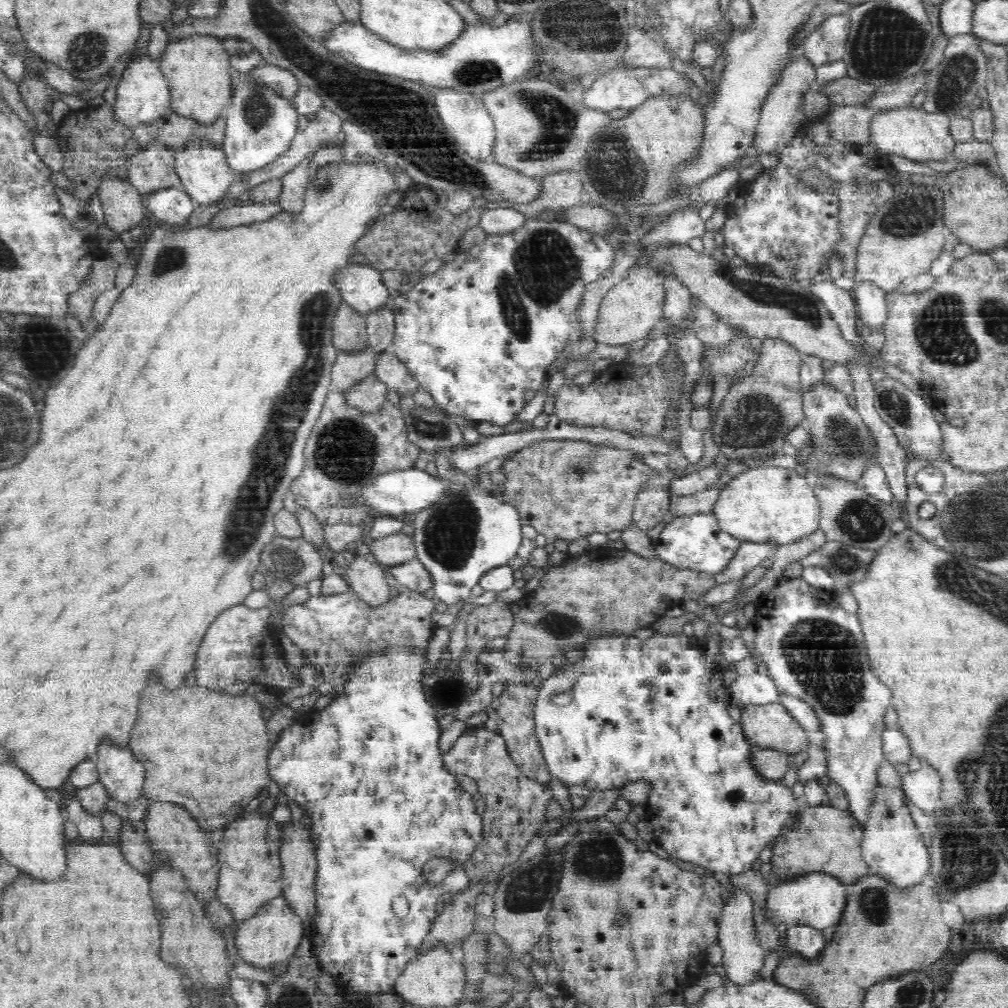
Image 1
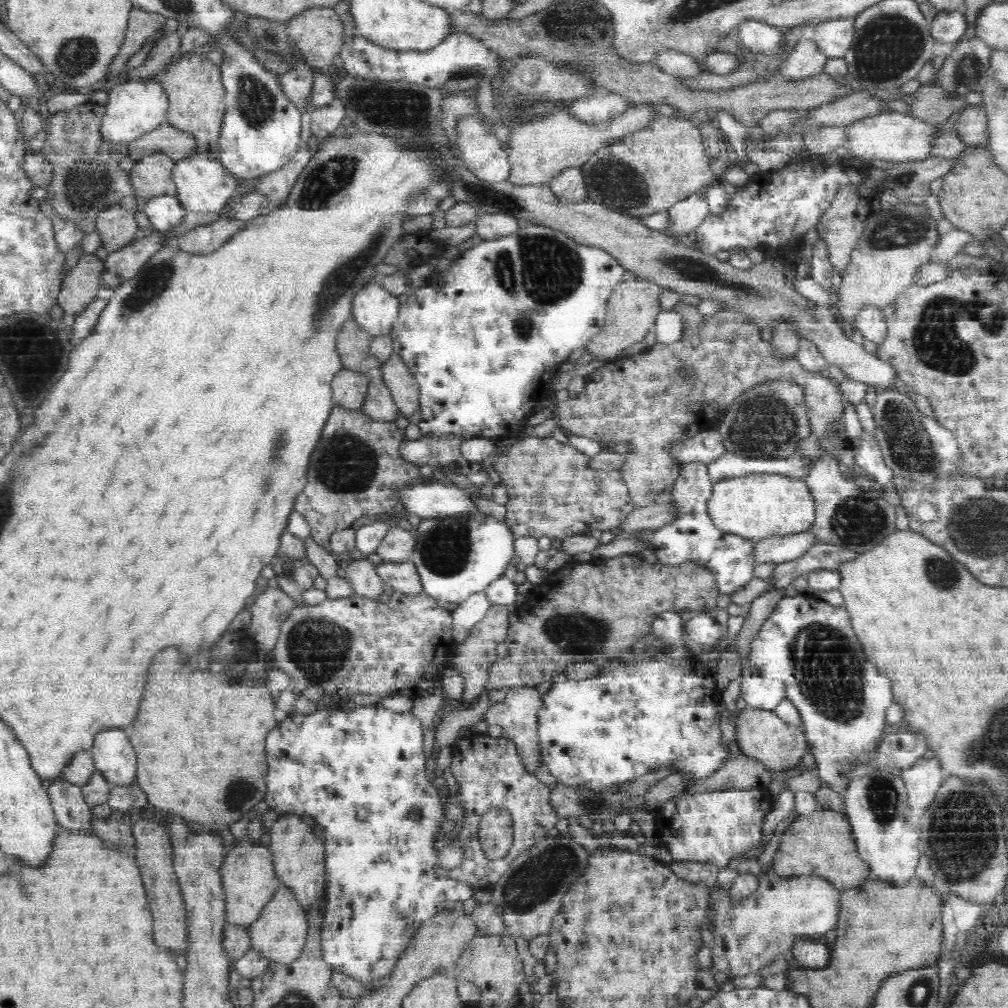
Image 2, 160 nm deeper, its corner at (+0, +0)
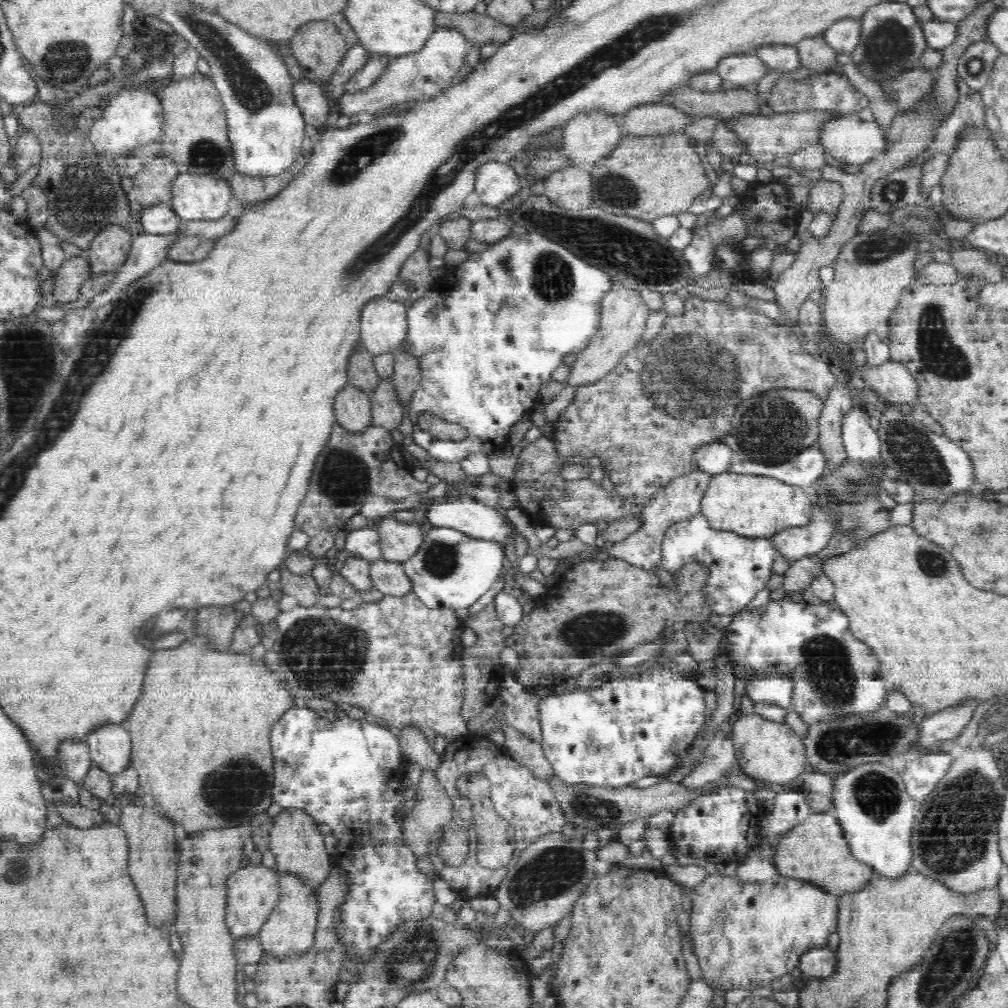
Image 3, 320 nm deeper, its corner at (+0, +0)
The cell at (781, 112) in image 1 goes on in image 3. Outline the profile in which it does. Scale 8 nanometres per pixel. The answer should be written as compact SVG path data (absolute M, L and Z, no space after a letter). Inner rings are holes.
M817 34L798 42L795 47L800 56L800 66L824 73L837 61L837 52L828 45L823 34Z

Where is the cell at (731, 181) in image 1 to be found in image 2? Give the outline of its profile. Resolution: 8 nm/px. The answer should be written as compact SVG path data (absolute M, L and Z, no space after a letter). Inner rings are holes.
M698 190L668 208L669 226L675 234L686 237L690 232L695 232L706 217L711 215L703 194L704 190Z

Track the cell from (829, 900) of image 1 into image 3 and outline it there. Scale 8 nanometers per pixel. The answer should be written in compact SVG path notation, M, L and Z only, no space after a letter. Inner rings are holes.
M780 873L774 874L770 880L766 882L750 883L744 882L738 877L729 877L722 875L712 875L706 877L701 883L692 888L690 917L690 939L694 956L698 958L698 964L702 971L702 981L706 981L713 989L721 988L722 990L734 990L741 988L753 991L760 986L768 986L774 979L793 974L799 967L800 958L812 948L826 947L828 937L832 932L837 932L838 915L839 915L839 896L826 892L824 889L817 887L810 881L802 879L794 879L792 877L782 876Z

